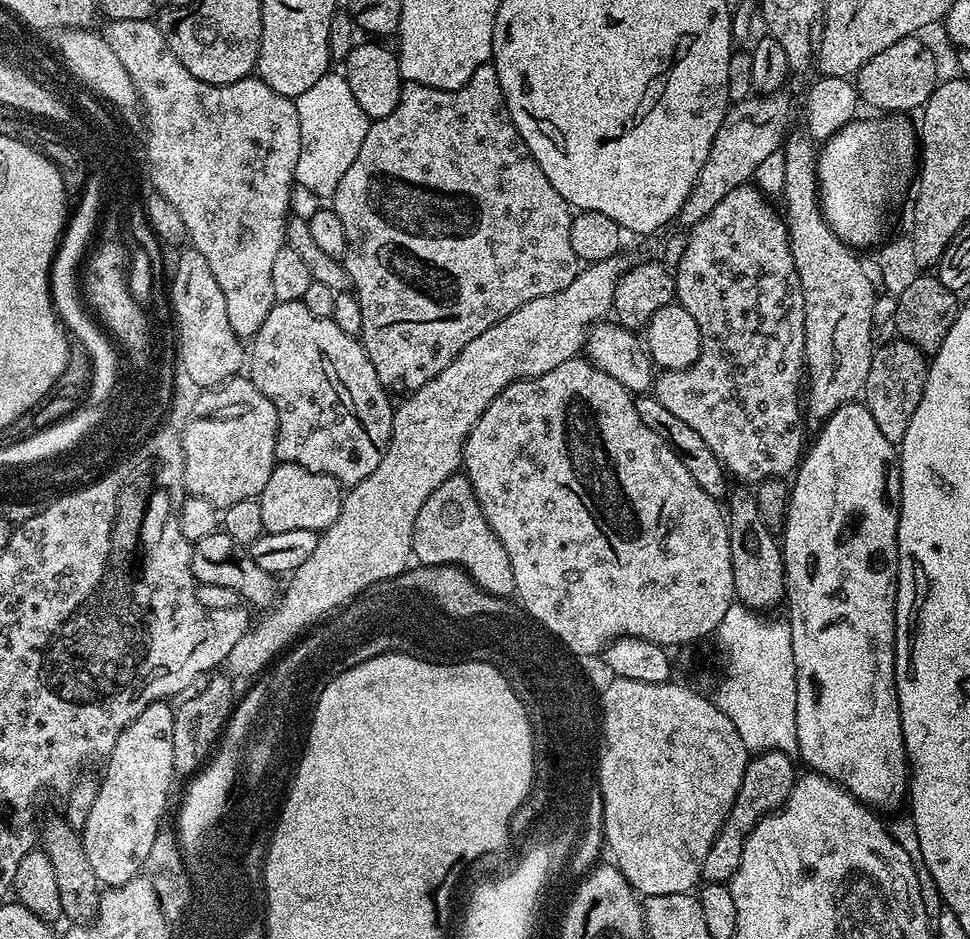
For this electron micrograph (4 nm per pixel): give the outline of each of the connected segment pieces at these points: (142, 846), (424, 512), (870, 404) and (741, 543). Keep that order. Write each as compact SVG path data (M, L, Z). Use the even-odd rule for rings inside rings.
M168 702L146 705L142 710L142 714L138 714L138 718L134 718L134 722L130 722L130 726L126 726L126 730L122 730L122 734L118 734L118 738L114 742L112 755L107 757L106 764L108 764L108 769L105 770L104 776L102 775L100 780L98 798L94 798L94 806L90 806L90 814L82 826L82 839L86 850L86 858L90 858L90 866L94 866L94 874L101 885L119 886L134 879L141 869L145 867L150 854L150 846L154 846L154 838L162 827L160 819L163 818L164 811L168 808L168 795L172 792L172 780L174 781L176 776L176 771L174 770L174 718L176 714L173 705L170 705L171 703Z
M457 474L446 478L446 482L442 482L442 486L438 486L438 490L434 490L434 494L430 494L426 502L422 502L422 510L418 510L418 518L414 522L412 555L420 564L454 564L457 568L463 568L481 590L492 596L508 598L515 593L516 583L506 546L502 546L490 522L485 518L467 475Z
M892 338L889 344L875 349L870 362L870 374L866 374L862 403L870 410L874 422L878 422L878 430L886 437L886 442L899 446L906 438L906 429L910 427L910 418L914 418L914 410L918 410L918 402L922 402L922 394L926 390L929 357L918 350L910 342Z
M733 487L726 497L728 503L726 519L730 538L730 562L734 570L735 599L753 612L764 614L769 611L767 608L776 608L779 604L781 607L785 599L782 544L774 533L763 525L753 493L747 487L736 487Z

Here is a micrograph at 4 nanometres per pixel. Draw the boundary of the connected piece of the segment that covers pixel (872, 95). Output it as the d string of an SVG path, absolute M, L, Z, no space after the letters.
M907 36L894 42L894 46L886 46L882 54L874 54L854 76L857 97L872 108L881 108L884 114L908 114L911 108L923 109L937 83L936 56L916 36Z

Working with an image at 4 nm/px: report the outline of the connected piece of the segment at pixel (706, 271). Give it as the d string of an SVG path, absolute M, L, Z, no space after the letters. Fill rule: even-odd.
M746 183L740 188L730 190L702 222L691 225L688 241L682 244L682 254L679 261L674 264L674 275L676 278L676 300L683 308L690 310L690 315L694 317L694 322L698 322L700 331L700 357L688 368L681 372L661 371L654 380L654 395L658 402L670 414L682 418L690 430L698 430L702 442L714 450L714 454L723 462L725 469L733 477L737 476L737 481L747 482L749 485L756 486L761 481L774 479L776 477L787 477L795 473L798 467L798 457L805 451L806 424L802 419L802 377L806 372L804 363L804 299L800 289L800 279L798 270L794 266L792 257L792 244L788 241L788 225L785 217L779 211L772 209L773 202L760 188Z

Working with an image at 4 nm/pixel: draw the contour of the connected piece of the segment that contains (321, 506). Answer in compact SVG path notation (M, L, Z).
M280 462L272 469L270 482L266 482L258 499L262 506L262 526L265 532L282 530L320 532L329 528L338 518L342 503L342 485L332 476L311 472L297 464Z

